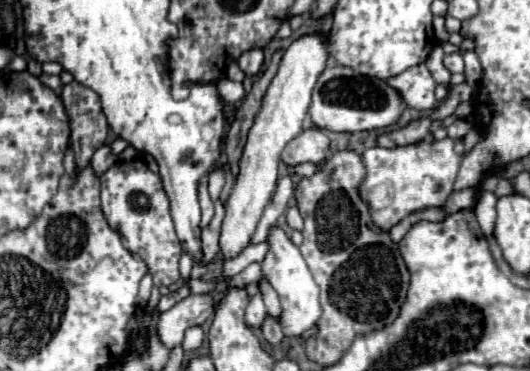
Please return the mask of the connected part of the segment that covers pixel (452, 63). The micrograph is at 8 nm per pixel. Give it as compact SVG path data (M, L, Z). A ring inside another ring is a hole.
M446 54L444 56L444 66L450 72L464 72L464 62L462 62L460 54Z

